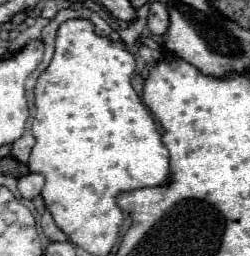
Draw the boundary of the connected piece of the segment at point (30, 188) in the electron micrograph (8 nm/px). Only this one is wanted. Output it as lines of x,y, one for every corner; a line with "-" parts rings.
29,173
25,177
19,179
19,193
23,199
33,199
41,193
43,189
43,183
45,183
45,177
43,175
37,175
37,173

